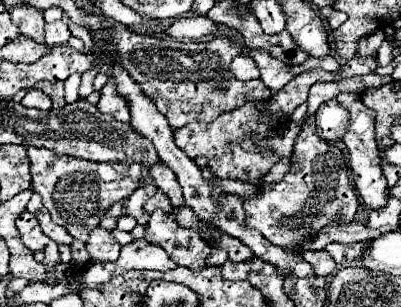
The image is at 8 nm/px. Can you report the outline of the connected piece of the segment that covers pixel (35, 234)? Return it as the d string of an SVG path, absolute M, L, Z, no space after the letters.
M24 211L24 213L16 219L16 227L18 227L18 233L20 233L24 245L26 245L28 249L32 249L32 251L44 249L44 247L48 245L48 241L50 241L50 239L42 233L38 219L36 219L32 213L28 213L28 211Z

